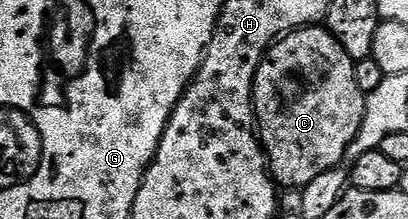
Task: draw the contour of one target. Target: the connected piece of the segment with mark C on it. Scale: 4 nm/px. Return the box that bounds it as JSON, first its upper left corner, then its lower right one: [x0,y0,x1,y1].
[253,26,366,190]

